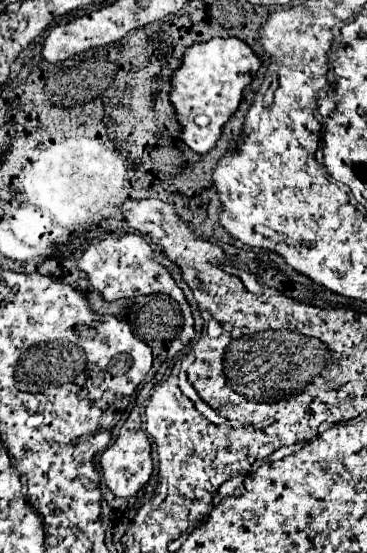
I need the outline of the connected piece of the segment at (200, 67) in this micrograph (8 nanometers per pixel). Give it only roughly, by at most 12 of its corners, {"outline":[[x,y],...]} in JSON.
{"outline":[[238,37],[186,49],[172,77],[180,137],[204,155],[260,57]]}

